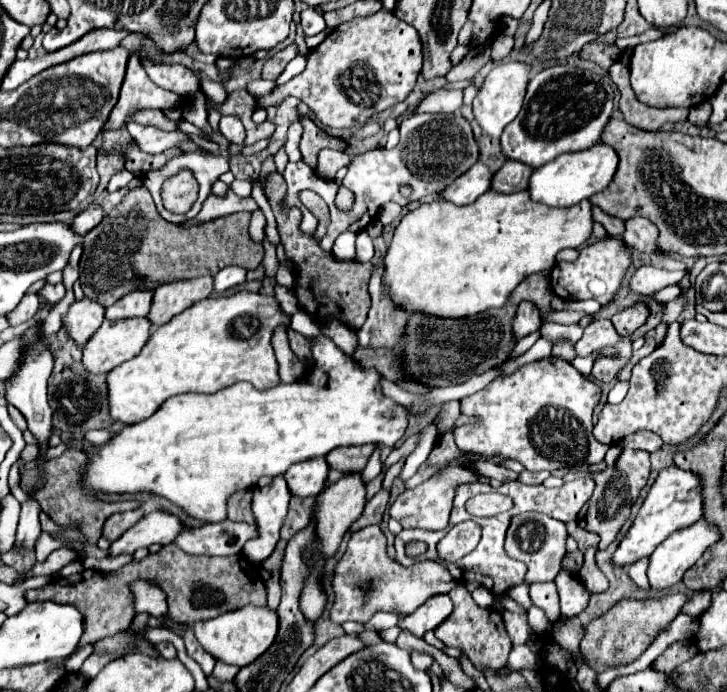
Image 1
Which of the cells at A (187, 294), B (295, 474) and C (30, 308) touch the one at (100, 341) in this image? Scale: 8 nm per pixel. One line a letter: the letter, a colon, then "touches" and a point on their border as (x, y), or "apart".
A: touches (150, 321)
B: apart
C: apart

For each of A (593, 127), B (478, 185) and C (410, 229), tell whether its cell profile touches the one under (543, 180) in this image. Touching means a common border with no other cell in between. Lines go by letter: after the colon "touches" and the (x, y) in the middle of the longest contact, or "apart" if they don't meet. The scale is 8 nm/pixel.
A: touches (567, 153)
B: apart
C: touches (551, 205)

